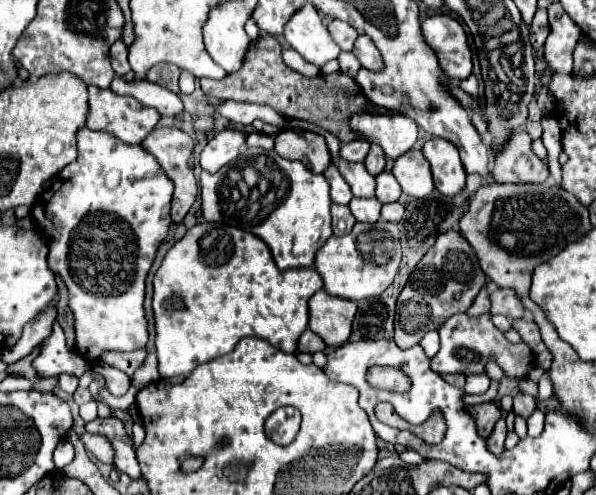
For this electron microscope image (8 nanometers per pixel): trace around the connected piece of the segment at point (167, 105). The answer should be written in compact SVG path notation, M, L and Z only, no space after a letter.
M114 77L114 81L110 83L110 89L118 95L132 95L136 97L140 103L146 103L148 107L154 107L160 111L160 115L178 115L182 113L184 105L180 101L180 97L164 87L160 87L158 83L134 83L134 81L124 81L122 77Z

